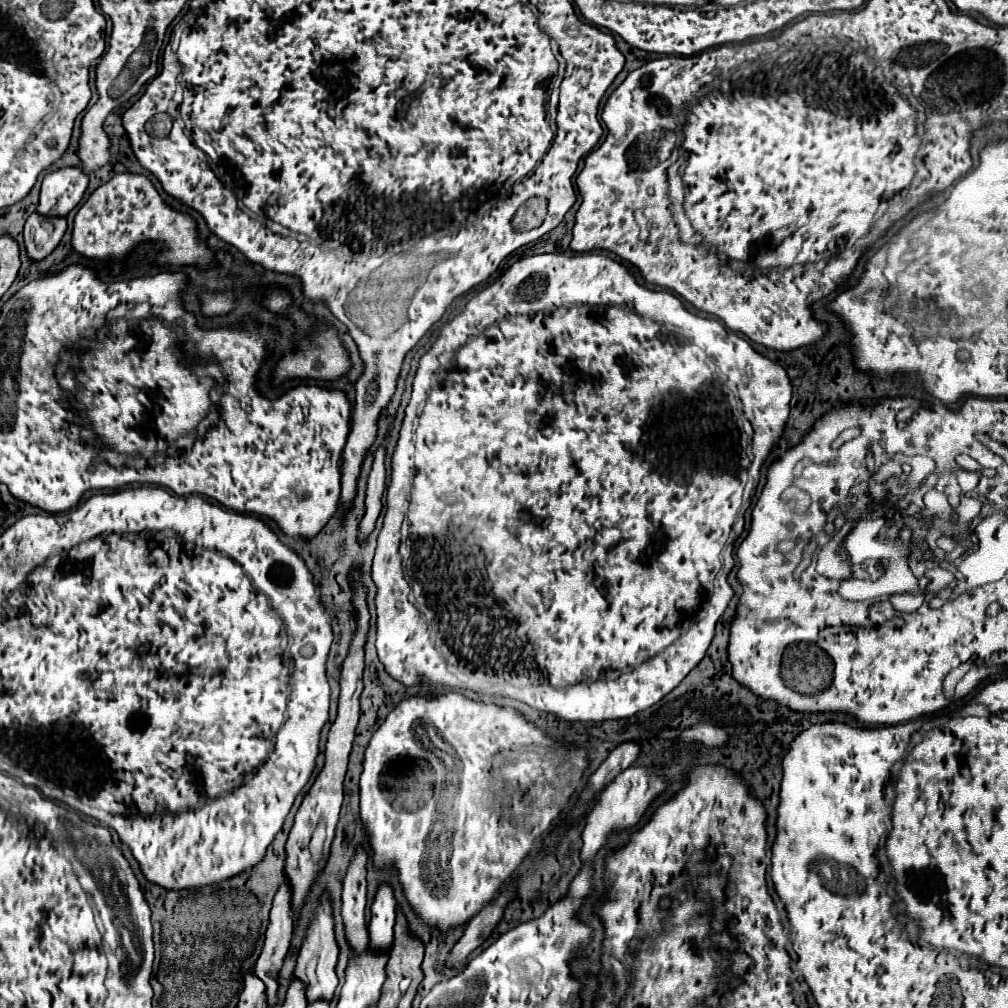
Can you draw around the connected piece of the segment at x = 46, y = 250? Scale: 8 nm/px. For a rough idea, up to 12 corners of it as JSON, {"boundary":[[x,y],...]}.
{"boundary":[[32,213],[24,225],[24,247],[42,261],[60,243],[66,219]]}

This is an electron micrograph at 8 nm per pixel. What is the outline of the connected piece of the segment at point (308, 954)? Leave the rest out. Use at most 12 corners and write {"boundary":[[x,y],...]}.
{"boundary":[[326,897],[298,953],[308,1003],[330,1001],[338,945]]}

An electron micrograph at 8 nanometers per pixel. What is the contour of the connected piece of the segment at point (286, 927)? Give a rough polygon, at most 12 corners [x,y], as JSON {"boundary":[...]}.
{"boundary":[[284,881],[274,897],[264,949],[254,975],[274,1007],[278,973],[294,921]]}

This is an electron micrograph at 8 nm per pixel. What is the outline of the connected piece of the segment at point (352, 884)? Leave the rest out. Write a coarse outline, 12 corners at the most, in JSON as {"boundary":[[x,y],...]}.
{"boundary":[[366,849],[354,855],[342,889],[342,921],[352,953],[368,949]]}

